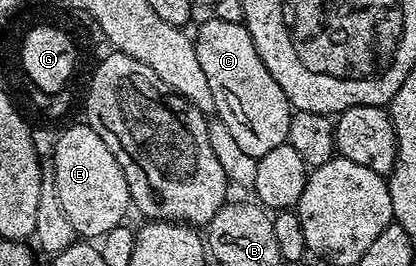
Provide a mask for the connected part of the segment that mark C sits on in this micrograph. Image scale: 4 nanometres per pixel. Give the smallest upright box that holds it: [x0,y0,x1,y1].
[193,18,293,158]

